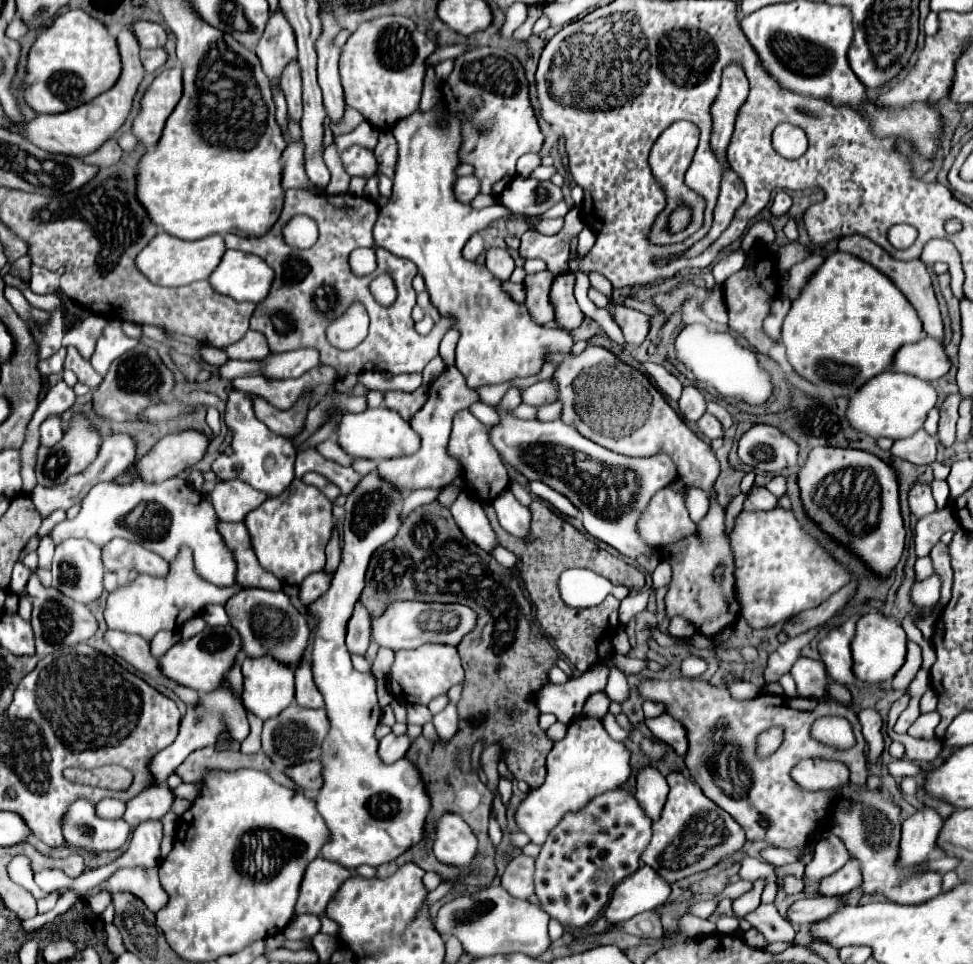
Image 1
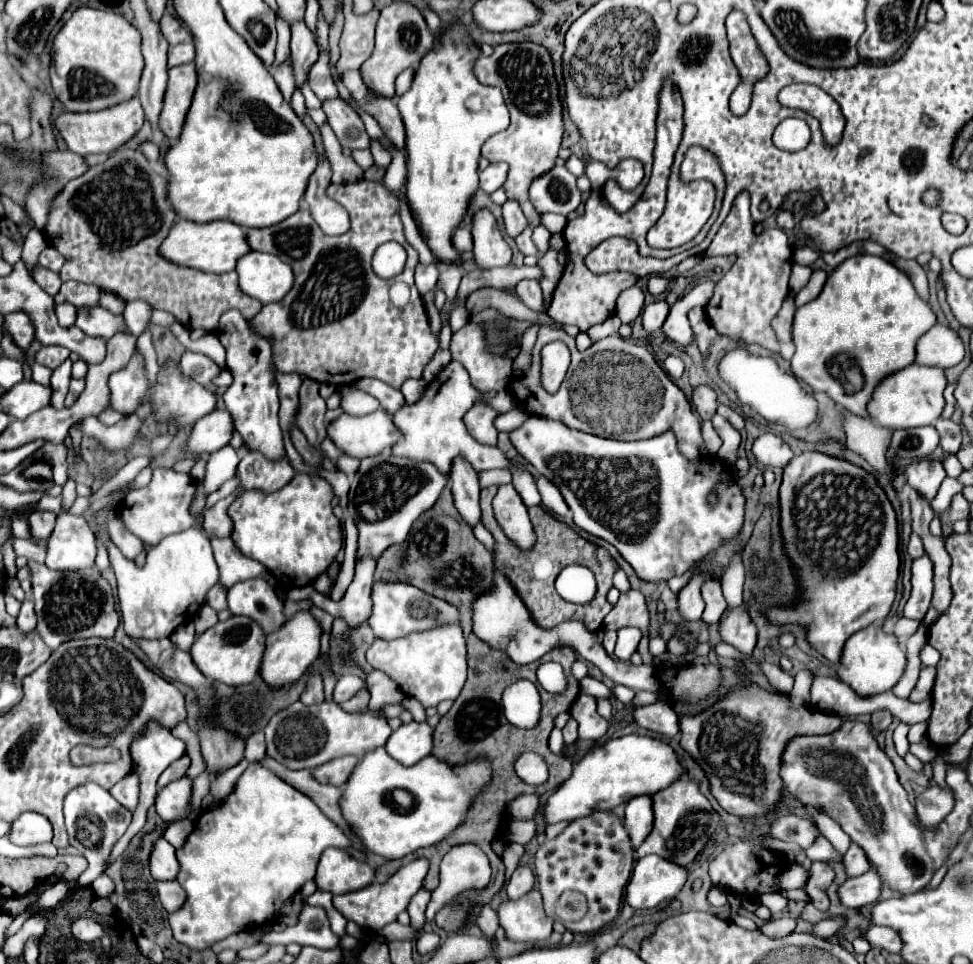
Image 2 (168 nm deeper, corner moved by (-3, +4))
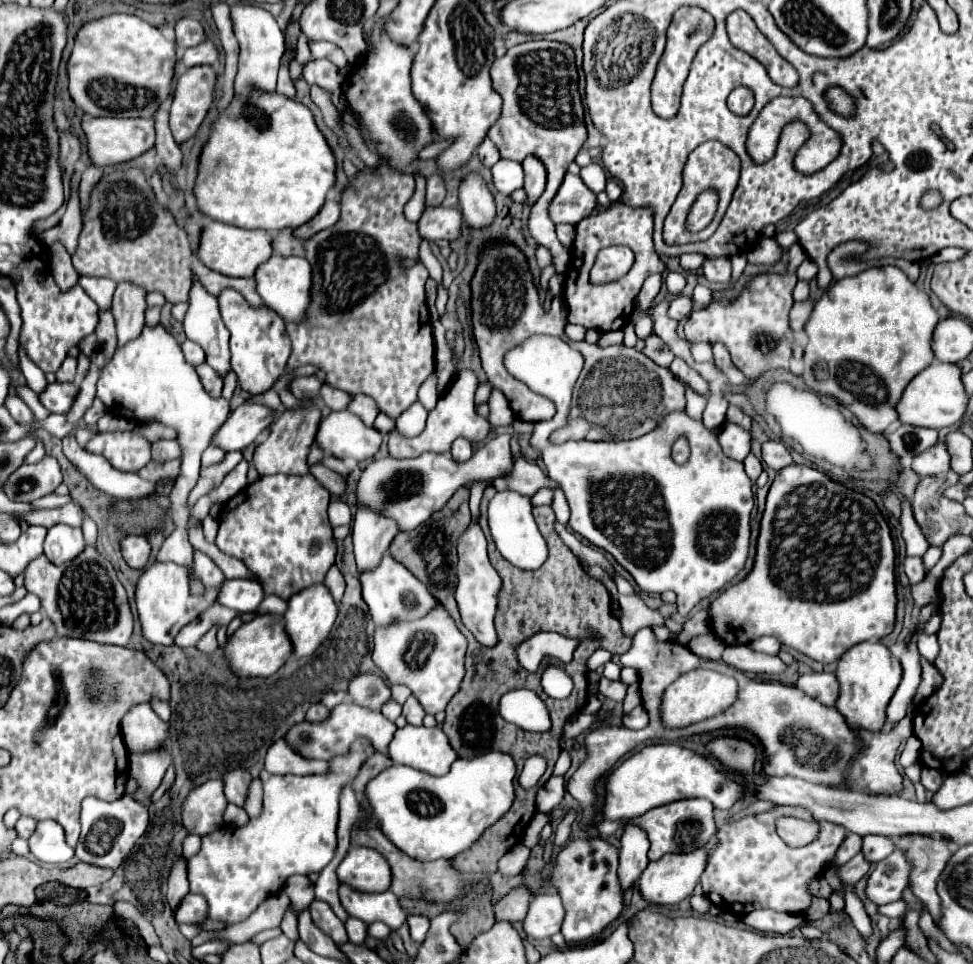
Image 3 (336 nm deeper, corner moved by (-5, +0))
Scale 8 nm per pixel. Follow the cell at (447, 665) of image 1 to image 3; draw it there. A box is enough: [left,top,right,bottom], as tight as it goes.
[372,605,466,715]

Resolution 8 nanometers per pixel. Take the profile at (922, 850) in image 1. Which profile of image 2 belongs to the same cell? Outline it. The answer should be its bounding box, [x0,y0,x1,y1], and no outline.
[916,785,954,829]

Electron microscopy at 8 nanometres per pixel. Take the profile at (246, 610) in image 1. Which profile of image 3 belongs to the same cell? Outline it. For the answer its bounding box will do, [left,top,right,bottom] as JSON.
[218,579,264,613]

